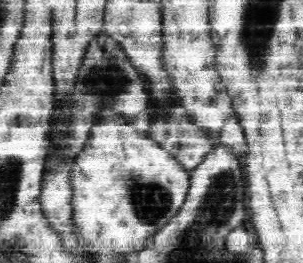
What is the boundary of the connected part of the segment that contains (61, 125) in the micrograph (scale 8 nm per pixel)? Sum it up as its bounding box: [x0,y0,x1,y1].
[48,28,151,165]

